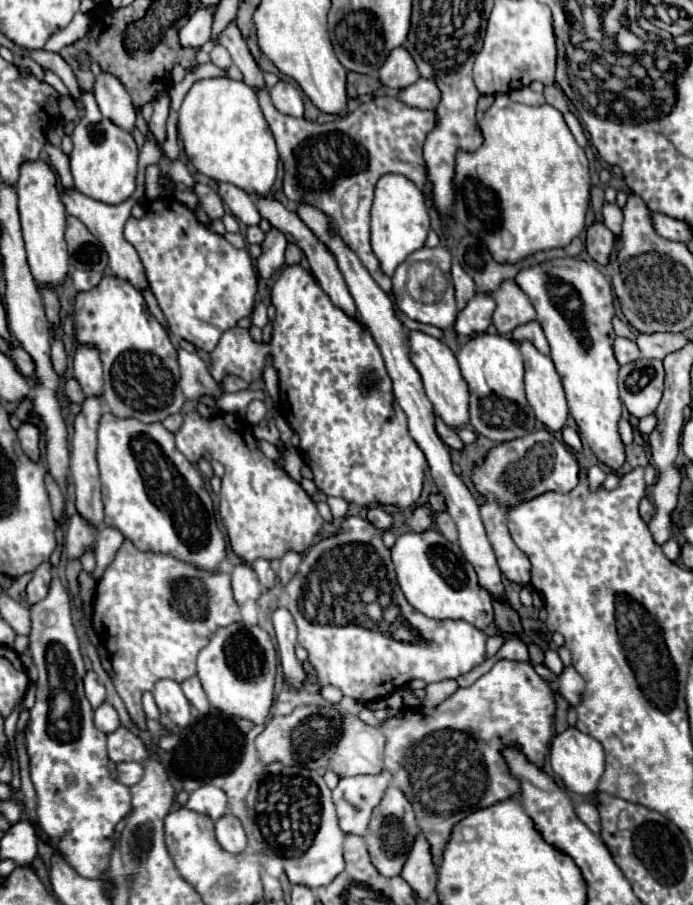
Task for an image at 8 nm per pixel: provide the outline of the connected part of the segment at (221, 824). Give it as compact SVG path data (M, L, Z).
M223 816L215 822L217 842L225 852L239 854L247 848L247 838L241 822L235 816Z

